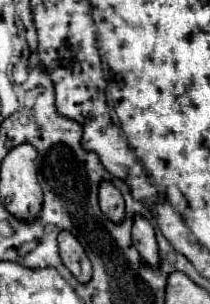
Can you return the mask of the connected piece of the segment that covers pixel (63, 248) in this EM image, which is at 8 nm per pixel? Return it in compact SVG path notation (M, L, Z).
M67 231L59 235L59 253L63 265L73 273L73 277L79 283L89 283L91 281L91 263L81 247L81 243Z

